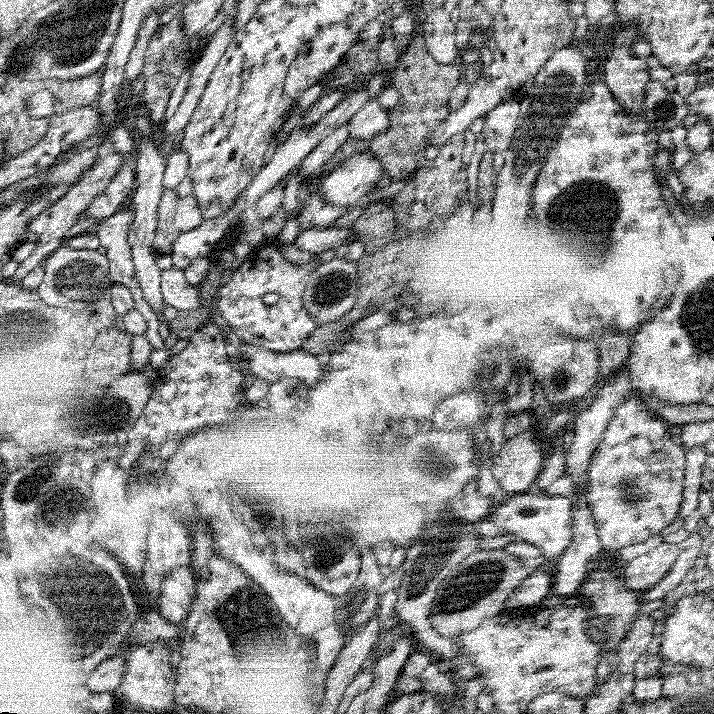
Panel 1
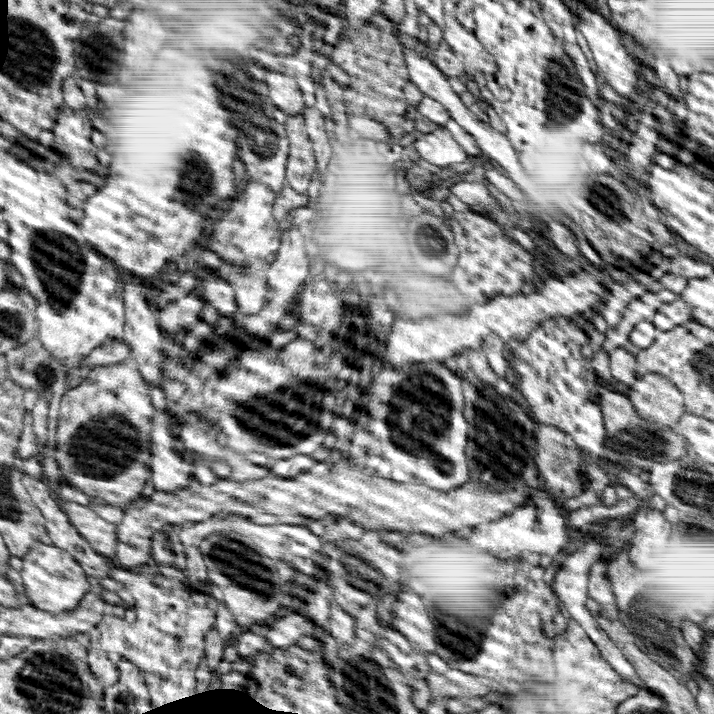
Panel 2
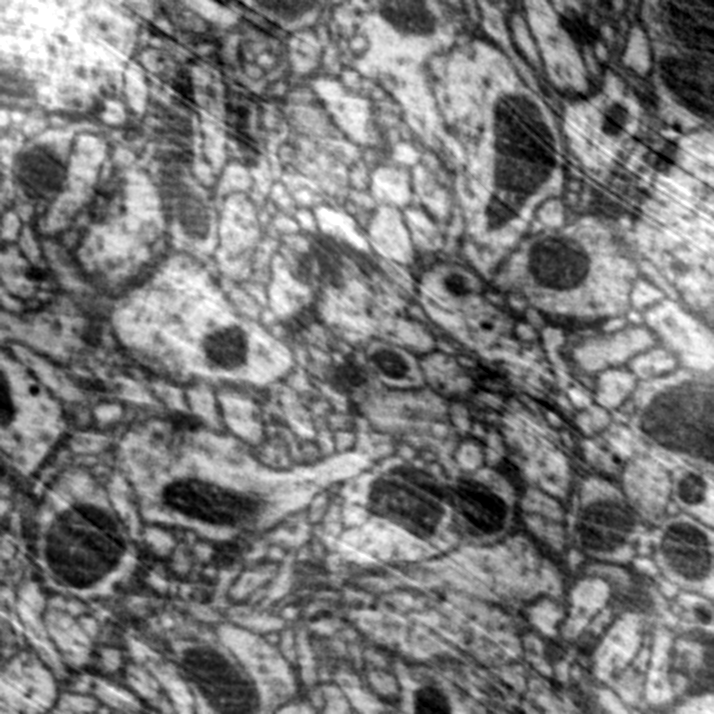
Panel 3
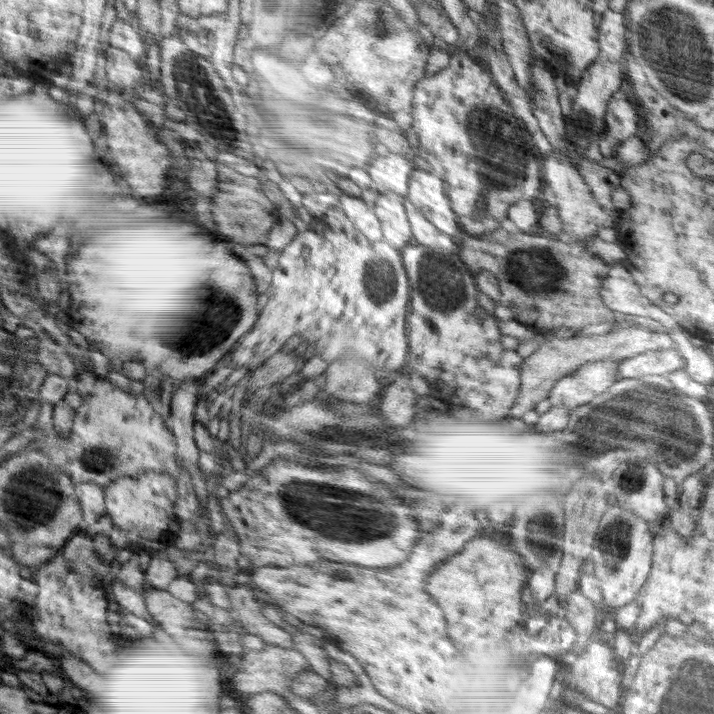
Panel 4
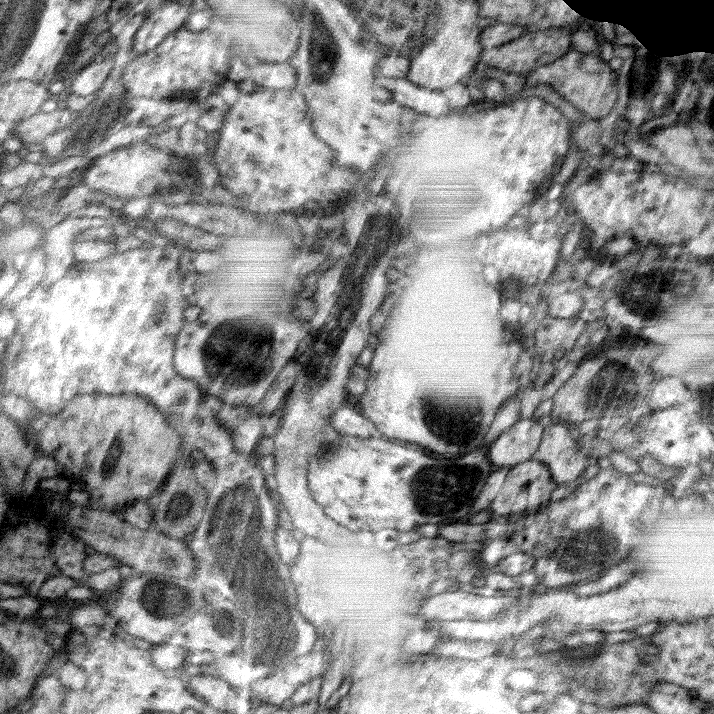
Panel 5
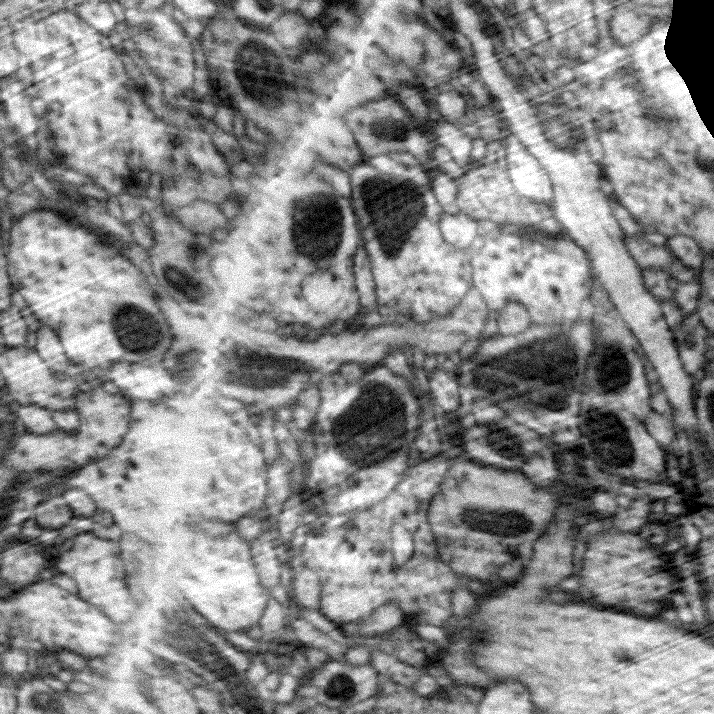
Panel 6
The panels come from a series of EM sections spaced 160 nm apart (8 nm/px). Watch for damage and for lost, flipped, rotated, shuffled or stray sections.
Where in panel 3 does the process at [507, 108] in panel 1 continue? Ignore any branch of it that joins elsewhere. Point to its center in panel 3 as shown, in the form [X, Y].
[234, 178]

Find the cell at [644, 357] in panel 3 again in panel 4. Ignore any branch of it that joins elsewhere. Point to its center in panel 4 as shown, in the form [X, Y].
[666, 362]

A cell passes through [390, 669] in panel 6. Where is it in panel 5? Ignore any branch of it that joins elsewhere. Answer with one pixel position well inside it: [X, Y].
[33, 273]

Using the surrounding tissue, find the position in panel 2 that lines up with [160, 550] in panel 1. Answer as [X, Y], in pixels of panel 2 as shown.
[578, 550]

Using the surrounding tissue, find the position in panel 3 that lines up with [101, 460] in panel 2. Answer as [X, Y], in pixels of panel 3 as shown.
[75, 564]

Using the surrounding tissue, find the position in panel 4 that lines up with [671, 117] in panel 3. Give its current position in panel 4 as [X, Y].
[636, 136]

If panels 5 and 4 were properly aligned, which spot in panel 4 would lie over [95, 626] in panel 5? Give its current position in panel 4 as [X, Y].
[650, 587]

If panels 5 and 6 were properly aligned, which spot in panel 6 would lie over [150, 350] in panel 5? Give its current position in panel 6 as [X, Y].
[380, 522]

